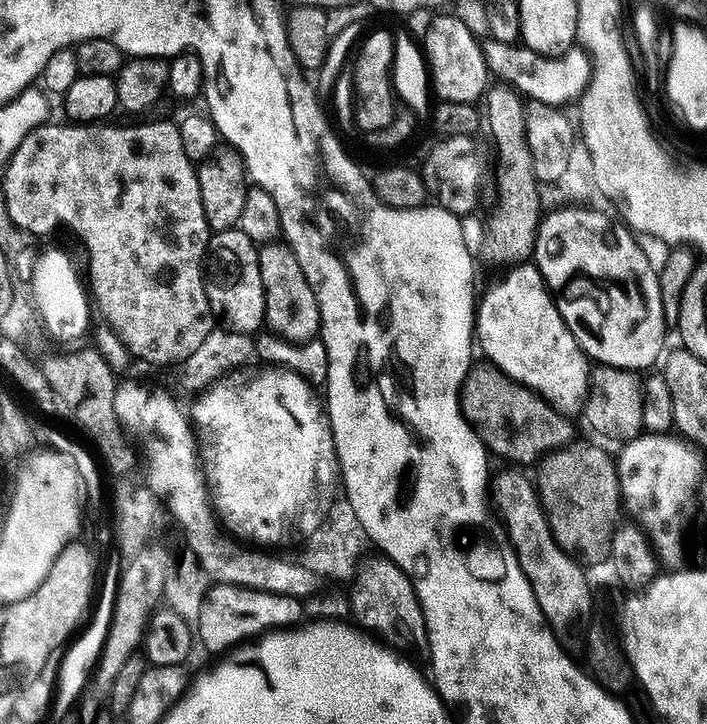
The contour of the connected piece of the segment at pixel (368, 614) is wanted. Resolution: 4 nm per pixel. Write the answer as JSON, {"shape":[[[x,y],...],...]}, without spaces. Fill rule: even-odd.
{"shape":[[[365,555],[357,563],[355,575],[350,580],[350,585],[352,585],[352,594],[350,594],[351,619],[359,627],[397,649],[407,650],[409,653],[427,653],[426,622],[420,609],[420,599],[416,596],[410,578],[387,556],[375,555]]]}

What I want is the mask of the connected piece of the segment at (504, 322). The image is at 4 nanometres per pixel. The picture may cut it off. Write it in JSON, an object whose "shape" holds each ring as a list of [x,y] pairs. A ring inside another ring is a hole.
{"shape":[[[525,262],[515,265],[503,273],[504,276],[488,293],[481,295],[476,310],[474,336],[478,348],[485,352],[487,359],[496,364],[509,376],[527,388],[533,388],[552,407],[557,408],[563,416],[576,418],[586,408],[590,393],[590,361],[580,349],[574,334],[566,326],[562,314],[556,308],[556,302],[542,274],[535,263]]]}

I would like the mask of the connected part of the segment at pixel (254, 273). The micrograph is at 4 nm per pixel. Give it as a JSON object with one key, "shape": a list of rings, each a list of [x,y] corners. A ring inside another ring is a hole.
{"shape":[[[239,227],[209,235],[208,250],[204,254],[204,289],[213,317],[225,329],[256,334],[265,327],[264,287],[258,266],[258,244]]]}

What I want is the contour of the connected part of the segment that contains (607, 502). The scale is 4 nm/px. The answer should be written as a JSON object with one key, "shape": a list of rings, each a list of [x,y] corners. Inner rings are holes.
{"shape":[[[573,440],[546,452],[536,470],[537,495],[560,548],[583,567],[605,563],[611,557],[611,538],[618,526],[618,512],[622,510],[615,459],[594,444]]]}

